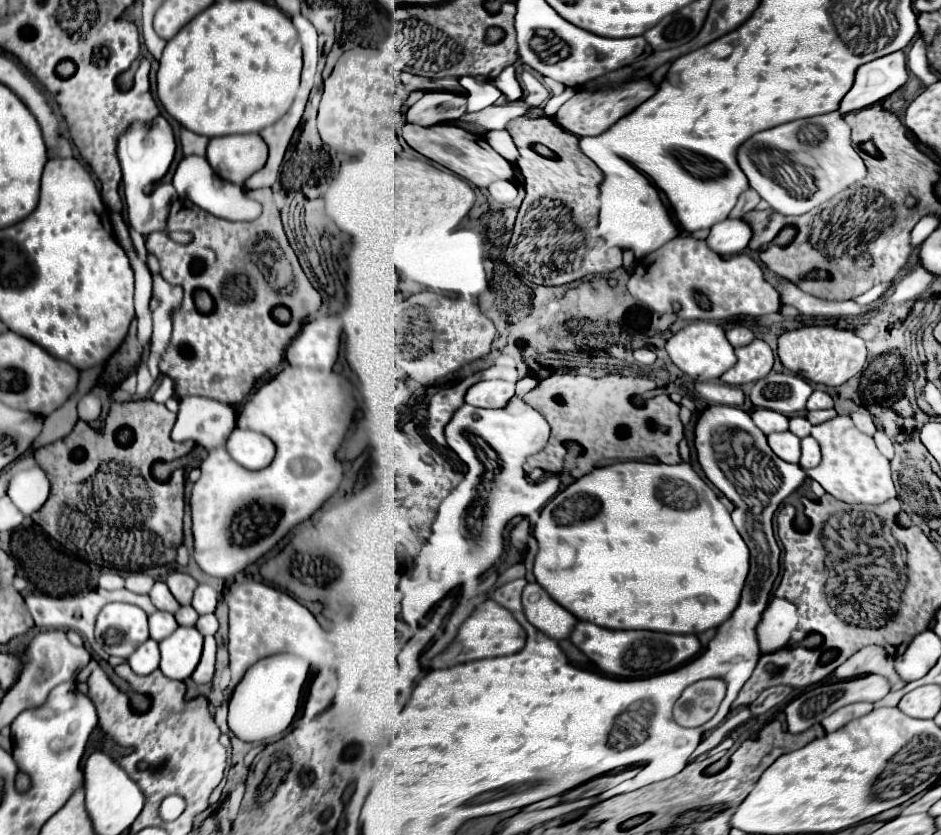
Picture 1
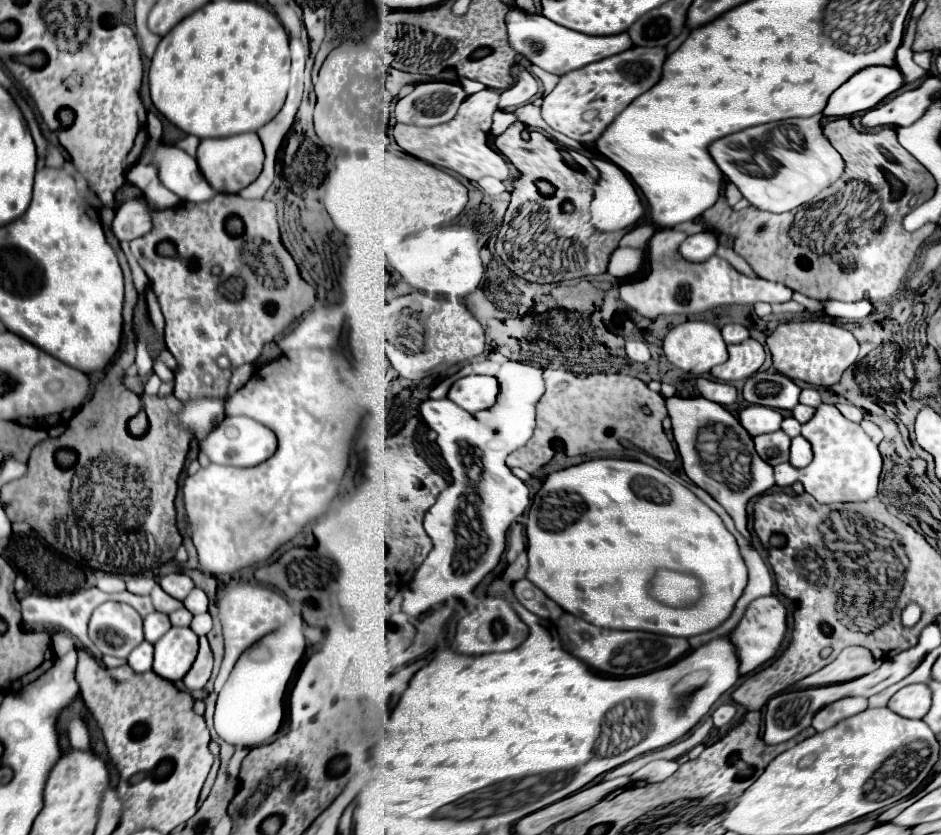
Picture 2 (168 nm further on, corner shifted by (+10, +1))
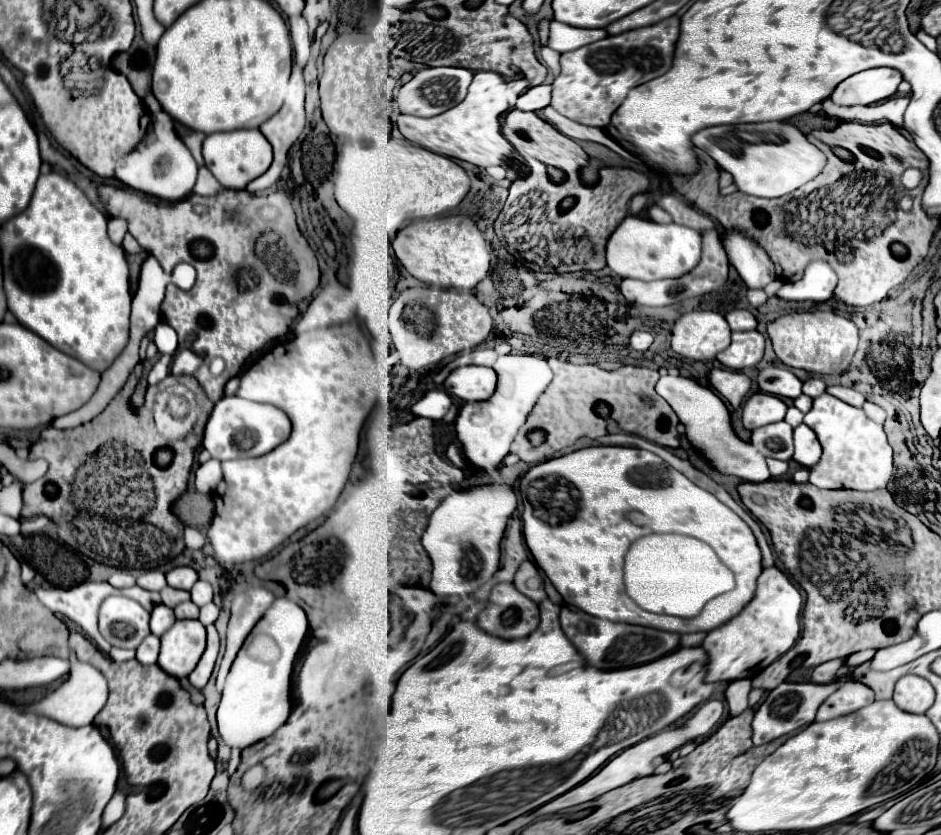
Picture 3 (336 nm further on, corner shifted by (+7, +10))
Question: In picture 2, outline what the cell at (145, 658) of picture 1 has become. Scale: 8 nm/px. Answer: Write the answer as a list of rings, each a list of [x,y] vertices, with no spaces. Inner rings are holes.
[[[142,642],[140,646],[136,646],[130,656],[128,656],[128,666],[134,670],[134,672],[148,672],[152,668],[152,654],[154,654],[154,648],[150,642]]]

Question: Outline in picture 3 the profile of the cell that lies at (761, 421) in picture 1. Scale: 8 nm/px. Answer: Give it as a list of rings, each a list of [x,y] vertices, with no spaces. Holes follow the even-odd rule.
[[[755,393],[747,399],[747,403],[743,405],[743,427],[753,431],[757,427],[769,425],[769,423],[777,423],[785,417],[787,405],[773,395],[767,393]]]

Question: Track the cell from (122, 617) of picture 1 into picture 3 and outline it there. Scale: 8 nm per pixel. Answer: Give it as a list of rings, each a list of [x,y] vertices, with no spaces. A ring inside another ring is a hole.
[[[107,597],[99,611],[99,631],[113,647],[137,649],[151,633],[149,613],[129,597]]]

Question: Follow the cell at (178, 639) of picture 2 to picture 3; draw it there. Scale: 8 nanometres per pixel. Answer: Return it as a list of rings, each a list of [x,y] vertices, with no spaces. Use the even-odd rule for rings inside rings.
[[[177,621],[161,637],[159,667],[171,677],[187,677],[205,651],[205,627],[199,621]]]

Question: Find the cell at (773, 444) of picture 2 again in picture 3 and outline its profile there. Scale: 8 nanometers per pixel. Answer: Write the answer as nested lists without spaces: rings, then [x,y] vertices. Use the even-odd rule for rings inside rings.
[[[785,421],[759,427],[751,433],[751,445],[765,457],[789,461],[793,455],[793,427]]]

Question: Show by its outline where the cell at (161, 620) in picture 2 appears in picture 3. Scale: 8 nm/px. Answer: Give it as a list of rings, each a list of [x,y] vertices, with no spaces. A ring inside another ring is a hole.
[[[157,605],[153,611],[151,611],[151,633],[153,635],[163,635],[173,623],[175,623],[175,615],[173,615],[173,609],[165,607],[165,605]]]

